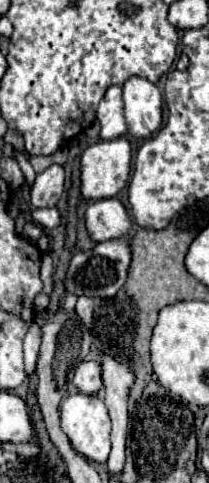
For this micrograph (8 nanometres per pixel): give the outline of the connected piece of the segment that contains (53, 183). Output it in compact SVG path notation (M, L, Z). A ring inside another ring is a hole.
M61 164L49 166L43 174L37 176L31 188L31 204L35 208L53 208L63 196L65 184L65 168Z

